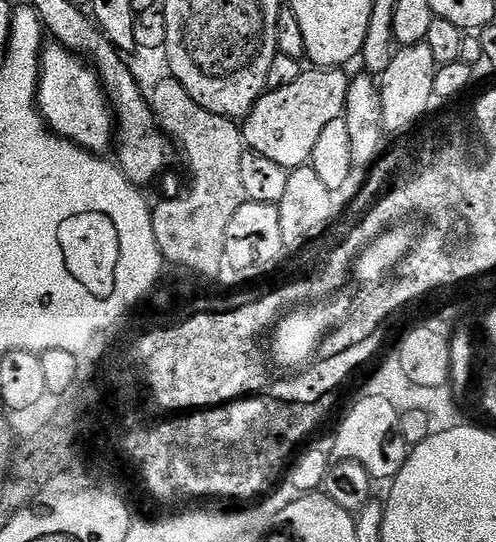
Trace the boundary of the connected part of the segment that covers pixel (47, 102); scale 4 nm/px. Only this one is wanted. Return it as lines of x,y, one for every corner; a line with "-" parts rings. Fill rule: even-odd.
50,42
42,49
42,67
38,73
38,103
36,105
42,117
46,119
46,125
57,136
63,136
73,144
80,145
86,151
95,154
105,153
105,148
111,147
116,136
116,125
112,115
112,109
106,93
102,91
102,82
98,79
98,73
83,57
69,52
57,42

